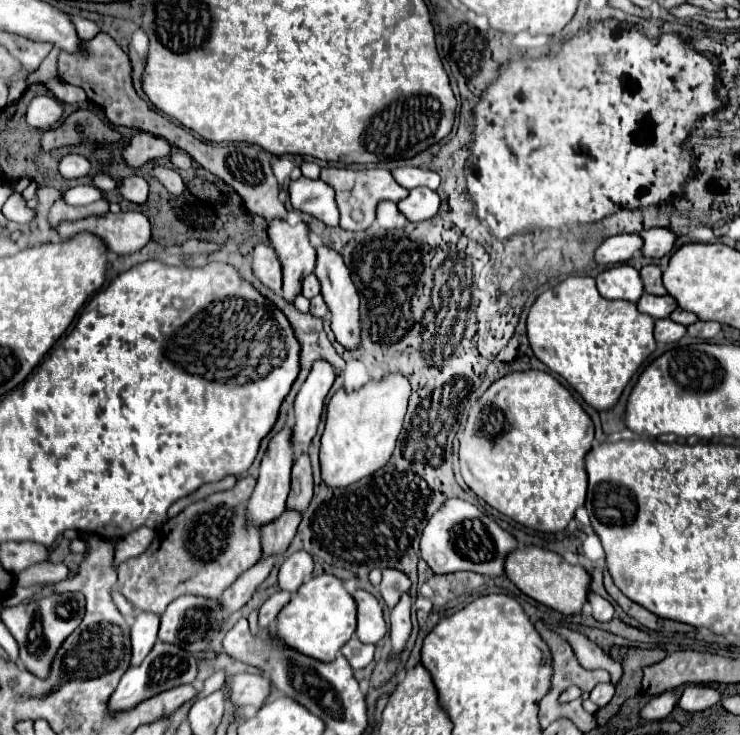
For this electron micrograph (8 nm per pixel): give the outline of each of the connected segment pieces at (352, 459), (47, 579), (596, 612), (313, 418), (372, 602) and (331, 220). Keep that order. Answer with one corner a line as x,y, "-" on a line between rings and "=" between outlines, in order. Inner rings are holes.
387,375
381,381
367,383
359,391
345,393
341,389
331,397
331,401
327,405
327,421
325,421
325,431
321,437
321,453
319,453
321,479
327,487
333,487
333,489
347,487
363,477
369,477
371,473
375,473
389,461
389,457
395,449
397,437
401,433
401,427
403,427
403,417
407,411
409,395
411,395
411,385
403,375
=
43,561
43,563
27,567
23,573
15,575
15,583
21,587
29,587
33,583
55,583
55,581
65,579
67,573
69,573
69,567
65,563
=
589,593
589,605
591,605
591,613
597,621
609,621
613,617
613,605
597,593
=
317,361
295,399
293,409
295,425
291,431
291,443
295,449
311,445
321,421
325,397
333,381
335,381
333,367
327,361
=
357,589
353,593
353,599
357,603
357,637
363,643
377,643
387,633
379,601
375,599
375,595
363,589
=
299,177
289,185
291,205
299,211
305,211
327,225
339,223
339,211
335,205
333,189
321,179

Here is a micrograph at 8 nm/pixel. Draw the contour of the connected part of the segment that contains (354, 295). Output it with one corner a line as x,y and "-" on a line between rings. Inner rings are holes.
319,247
317,249
317,265
315,265
315,275
321,283
321,295
331,311
331,329
335,333
335,339
347,349
347,351
357,351
361,345
361,317
359,317
359,293
351,281
351,275
339,257
337,251
329,247

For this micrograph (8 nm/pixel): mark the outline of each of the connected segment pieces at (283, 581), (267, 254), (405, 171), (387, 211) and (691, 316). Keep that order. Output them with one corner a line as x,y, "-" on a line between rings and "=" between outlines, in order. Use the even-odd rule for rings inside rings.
305,551
291,553
279,567
279,587
283,591
293,593
311,575
311,571
313,571
313,559
309,553
=
259,243
253,249
253,273
275,293
281,293
281,265
277,261
279,257
275,257
275,251
271,249
271,245
263,245
=
397,167
391,171
391,175
395,177
395,181
405,187
405,189
413,189
413,187
429,187
429,189
437,189
439,187
439,175
429,171
429,169
419,169
419,167
=
379,201
377,213
375,213
375,221
383,227
383,229
399,229
405,225
405,217
403,213
397,209
397,205
393,201
=
677,307
677,309
669,315
669,319
673,319
675,323
681,323
681,325
691,325
691,323
697,321
697,315
695,315
695,313
689,313
689,311
683,311
683,309

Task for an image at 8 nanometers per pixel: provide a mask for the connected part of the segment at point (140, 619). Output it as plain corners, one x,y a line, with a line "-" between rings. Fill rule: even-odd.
139,613
131,627
131,667
141,665
153,649
159,631
159,617
153,613

